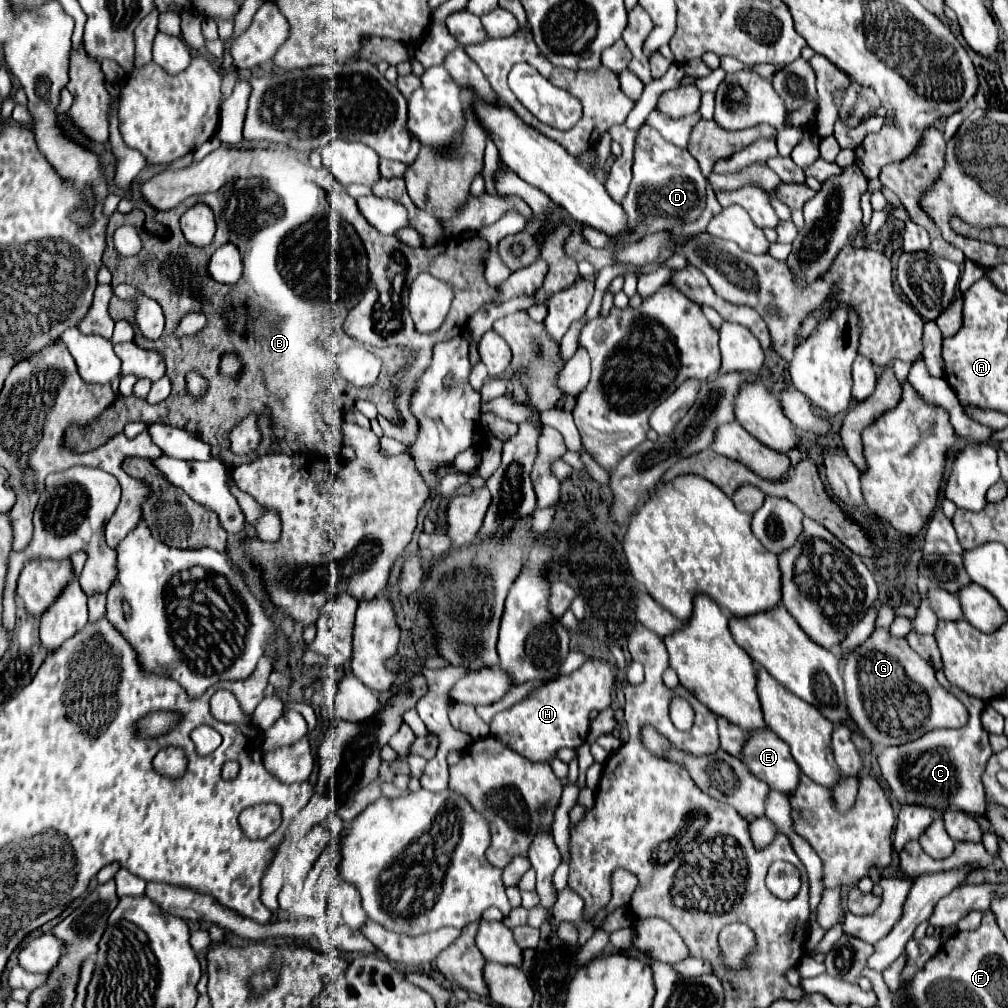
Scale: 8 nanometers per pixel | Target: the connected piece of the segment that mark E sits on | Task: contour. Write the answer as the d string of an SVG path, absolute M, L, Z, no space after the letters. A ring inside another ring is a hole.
M769 728L763 732L747 732L743 744L743 762L749 772L767 782L769 788L791 794L799 782L799 766L793 760L789 746Z

